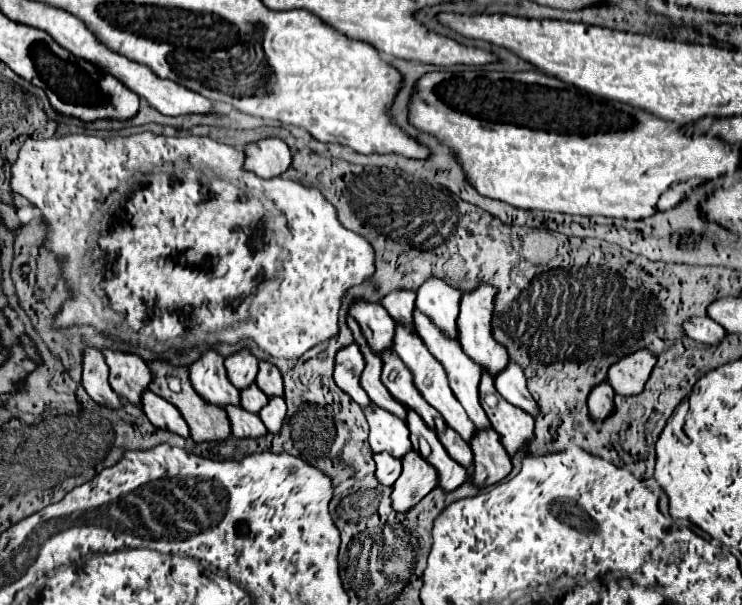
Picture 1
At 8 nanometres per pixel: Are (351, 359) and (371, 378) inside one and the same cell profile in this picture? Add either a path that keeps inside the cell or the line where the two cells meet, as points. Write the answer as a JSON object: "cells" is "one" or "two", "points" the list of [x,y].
{"cells":"two","points":[[354,343],[360,346],[360,351],[365,361],[360,383],[367,396],[371,398],[372,404]]}

